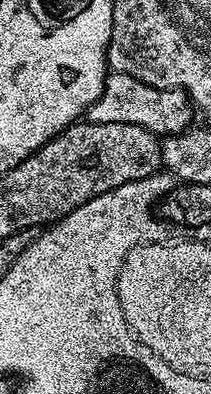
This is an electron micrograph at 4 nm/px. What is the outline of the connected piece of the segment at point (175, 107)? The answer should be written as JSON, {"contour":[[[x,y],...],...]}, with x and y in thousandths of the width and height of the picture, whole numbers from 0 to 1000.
{"contour":[[[521,185],[469,254],[422,269],[412,299],[469,315],[640,315],[659,325],[697,325],[720,340],[796,345],[900,327],[919,317],[915,289],[924,272],[867,228],[735,223],[716,213],[678,213],[678,203],[640,203],[640,193]]]}

